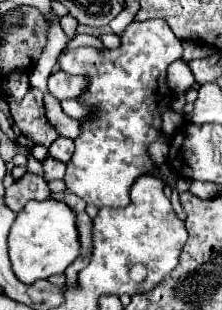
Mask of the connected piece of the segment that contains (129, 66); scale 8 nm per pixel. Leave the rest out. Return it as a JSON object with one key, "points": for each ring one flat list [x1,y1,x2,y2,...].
{"points":[[145,20,145,22,131,22,125,32,121,34,119,48,75,48,67,50,59,56,59,66,67,74,81,74,89,80,89,88,77,98,91,110,91,116,81,122,81,134,75,140,73,158,67,162,65,182,67,190,81,196,87,204,97,208,125,208,129,204,129,188,133,182,143,176,151,174,155,168,153,158,149,156,149,144,159,140,161,132,161,116,171,108,175,100,175,92,167,86,167,68,171,62,181,58,181,40,173,36,173,30,165,20]]}

